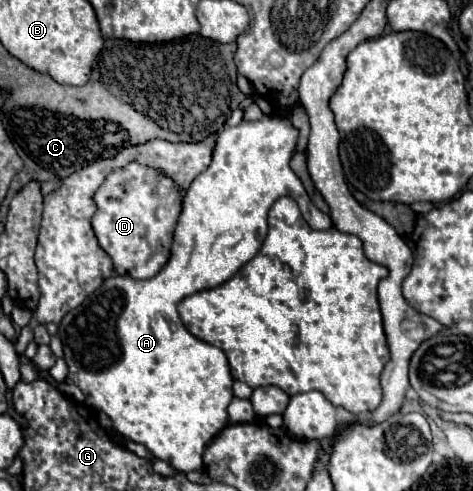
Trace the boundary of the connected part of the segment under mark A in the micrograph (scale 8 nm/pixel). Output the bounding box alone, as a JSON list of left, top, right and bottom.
[59,115,331,473]

